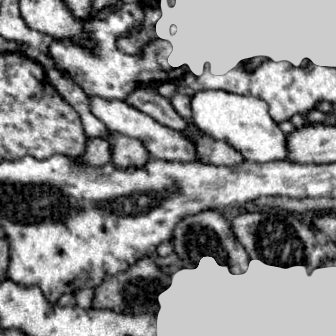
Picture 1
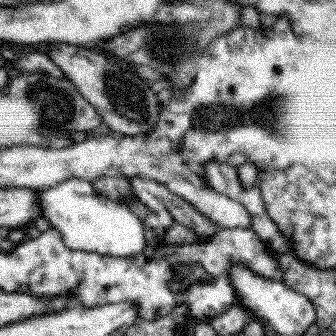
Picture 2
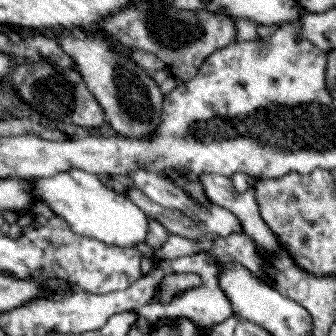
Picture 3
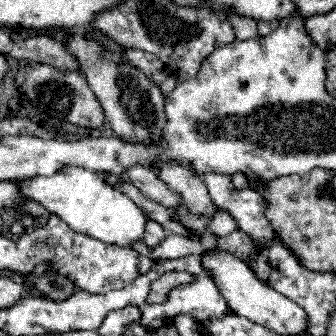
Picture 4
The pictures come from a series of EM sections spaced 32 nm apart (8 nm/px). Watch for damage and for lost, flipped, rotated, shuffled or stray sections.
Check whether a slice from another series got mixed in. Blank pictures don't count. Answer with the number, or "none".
none

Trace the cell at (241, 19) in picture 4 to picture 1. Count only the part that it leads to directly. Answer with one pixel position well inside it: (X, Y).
(84, 296)

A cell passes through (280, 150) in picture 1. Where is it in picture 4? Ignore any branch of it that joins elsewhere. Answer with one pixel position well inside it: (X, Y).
(91, 207)

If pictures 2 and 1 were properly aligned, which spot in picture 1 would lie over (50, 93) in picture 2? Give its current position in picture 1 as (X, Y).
(277, 257)

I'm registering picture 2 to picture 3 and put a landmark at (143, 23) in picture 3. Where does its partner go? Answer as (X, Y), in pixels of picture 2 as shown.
(137, 41)

